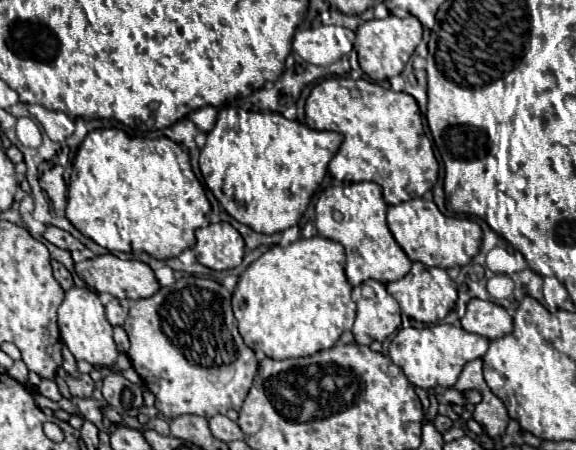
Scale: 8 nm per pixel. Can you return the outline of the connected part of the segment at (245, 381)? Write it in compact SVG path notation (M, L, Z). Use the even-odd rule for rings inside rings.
M191 275L175 281L173 287L161 287L153 297L139 299L131 305L125 331L131 341L129 359L149 391L157 395L157 409L165 417L173 419L193 413L211 419L217 413L225 415L229 409L241 409L257 373L257 357L237 331L237 321L231 311L231 293L221 283Z

